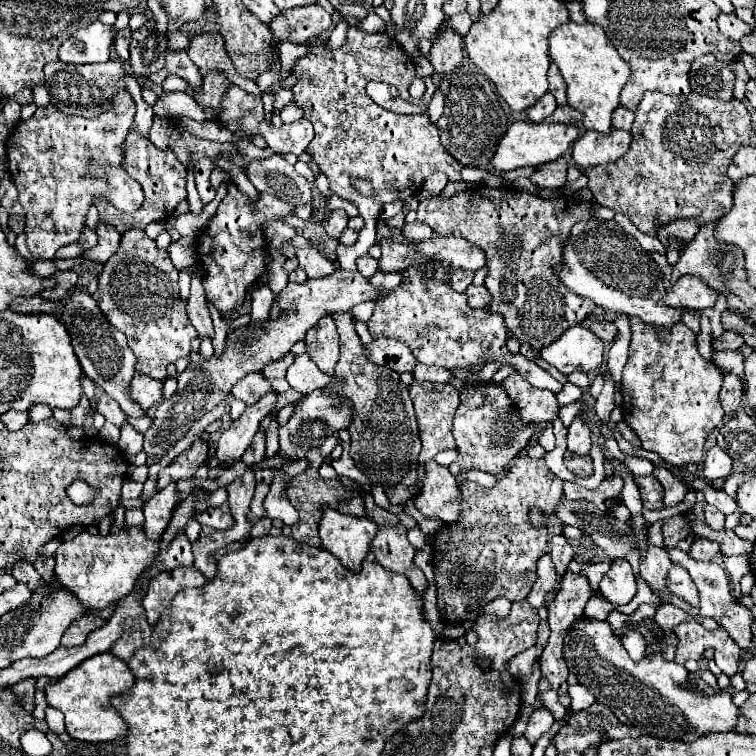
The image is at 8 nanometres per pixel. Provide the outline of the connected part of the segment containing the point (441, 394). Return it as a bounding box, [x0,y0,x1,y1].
[410,380,460,458]

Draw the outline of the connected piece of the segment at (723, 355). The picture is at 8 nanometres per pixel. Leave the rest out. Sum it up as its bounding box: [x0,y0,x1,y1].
[712,352,745,386]

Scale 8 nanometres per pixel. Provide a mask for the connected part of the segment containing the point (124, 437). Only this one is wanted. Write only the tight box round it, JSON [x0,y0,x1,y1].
[118,424,142,456]

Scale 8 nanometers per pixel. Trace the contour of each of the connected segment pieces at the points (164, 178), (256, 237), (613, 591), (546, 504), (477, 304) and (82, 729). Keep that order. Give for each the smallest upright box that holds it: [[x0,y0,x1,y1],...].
[[96,130,186,234],[196,182,294,318],[600,560,636,604],[432,456,562,622],[465,284,492,308],[46,654,136,742]]

